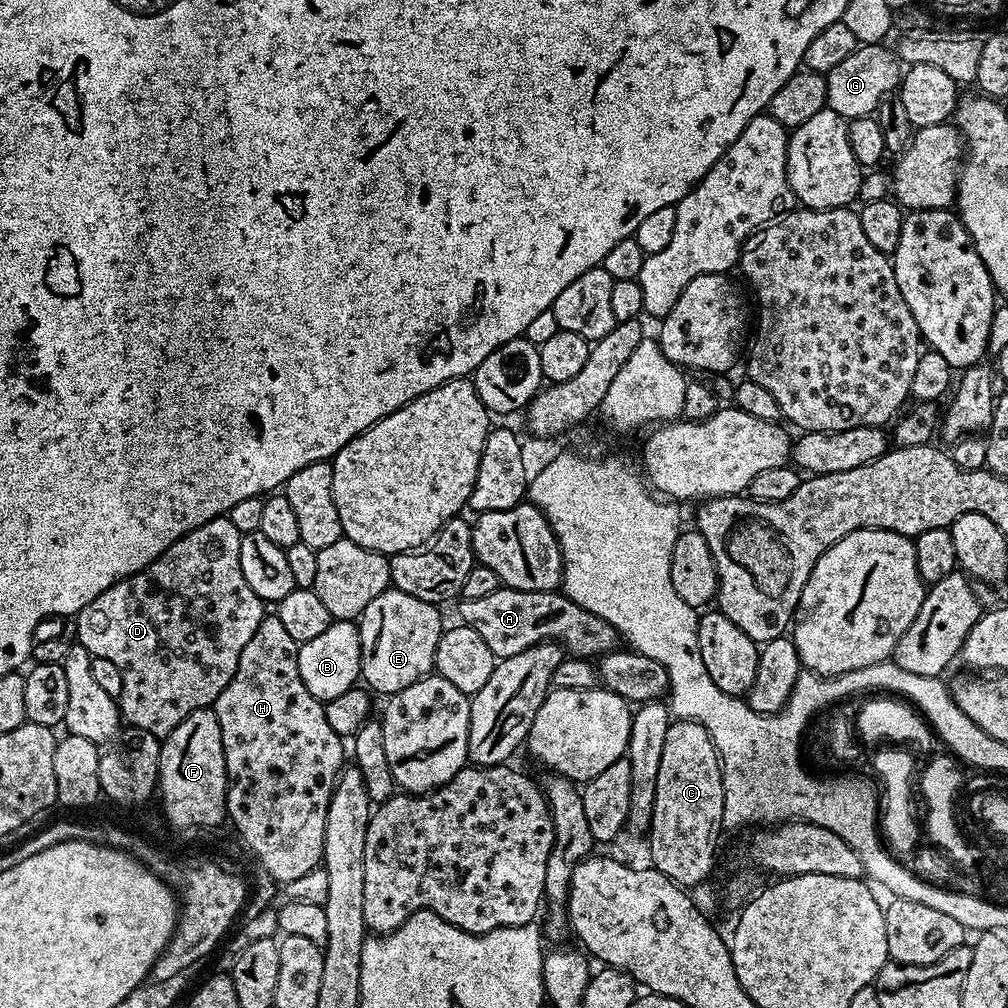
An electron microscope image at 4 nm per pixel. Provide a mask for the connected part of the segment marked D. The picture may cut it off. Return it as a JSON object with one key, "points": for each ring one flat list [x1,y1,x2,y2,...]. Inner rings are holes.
{"points":[[227,515,214,518,194,530,190,530,174,546,170,546,150,566,146,566,137,576,127,576,125,580,119,580,110,590,98,594,94,602,87,604,82,611,76,613,74,619,76,622,76,638,84,649,93,657,106,658,107,661,114,662,118,666,118,671,122,676,122,690,118,699,120,705,120,715,131,727,141,728,150,734,158,737,166,737,176,729,179,724,194,710,199,708,212,708,216,703,218,694,226,690,226,686,234,678,238,670,238,658,242,658,242,650,246,650,246,642,254,638,254,630,264,620,266,615,266,604,250,590,250,585,242,574,242,554,240,553,240,537,242,533,234,526,234,522,228,520]]}

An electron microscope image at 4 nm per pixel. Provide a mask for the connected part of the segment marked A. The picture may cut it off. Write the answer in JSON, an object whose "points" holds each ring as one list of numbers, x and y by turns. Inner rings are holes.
{"points":[[501,586,486,598,461,599,459,604,459,619,482,637,497,658,522,654,522,650,545,642,559,642,565,653,576,658,599,658,618,648,618,630,611,619,587,612,556,590,527,592]]}

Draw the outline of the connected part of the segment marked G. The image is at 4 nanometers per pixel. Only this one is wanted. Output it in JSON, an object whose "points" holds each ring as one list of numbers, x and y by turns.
{"points":[[883,43,861,44,856,47,854,54,850,54,850,58,845,58,841,64,834,66,834,70,826,73,826,106,834,110,834,114,846,121,873,115,880,101,899,89,901,61,884,47]]}

